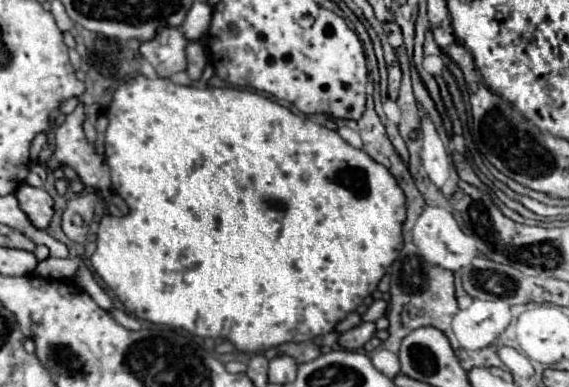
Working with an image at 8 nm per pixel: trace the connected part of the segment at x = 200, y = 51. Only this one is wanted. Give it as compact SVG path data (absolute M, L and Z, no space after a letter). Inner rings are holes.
M190 41L186 45L186 57L188 57L188 69L186 73L190 75L192 81L198 81L204 67L206 67L206 49L200 41Z

